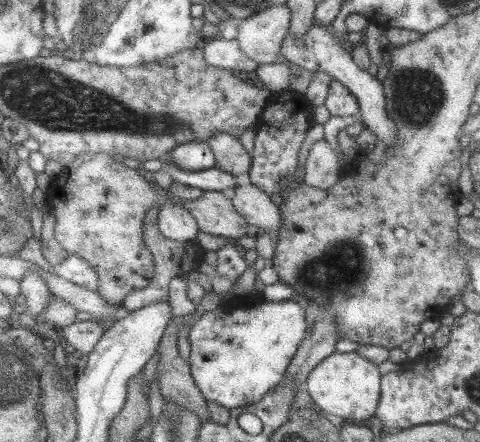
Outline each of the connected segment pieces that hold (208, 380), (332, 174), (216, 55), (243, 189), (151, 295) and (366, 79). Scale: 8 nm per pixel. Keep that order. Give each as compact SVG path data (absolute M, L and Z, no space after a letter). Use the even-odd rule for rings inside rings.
M295 297L230 312L222 308L205 311L188 334L192 351L187 360L204 399L229 411L259 402L282 380L297 355L307 336L305 316L305 304Z
M325 139L314 142L305 163L304 181L306 184L328 190L342 177L339 156Z
M223 38L204 40L202 50L204 50L204 60L216 68L240 70L247 73L258 68L258 62L250 60L240 50L240 42L235 38L232 40Z
M241 179L234 187L231 200L236 212L242 214L248 224L257 226L259 234L268 232L278 236L282 227L282 214L270 195L251 182Z
M143 224L142 235L144 235L144 243L152 257L154 257L154 274L150 278L150 284L135 290L134 293L128 294L123 306L130 311L138 310L139 308L148 306L156 301L168 301L170 281L178 275L189 274L190 271L198 271L199 265L204 262L205 249L198 241L188 240L188 242L178 242L166 238L160 232L158 224Z
M312 24L310 30L304 36L294 36L288 32L283 37L282 50L280 53L290 62L298 64L302 69L310 72L324 71L330 73L334 79L341 82L356 96L359 102L359 118L364 122L365 128L372 131L380 141L386 143L387 147L394 147L396 139L396 124L386 112L386 96L384 86L375 76L362 70L354 58L352 58L350 47L344 48L336 42L332 32L324 25Z

